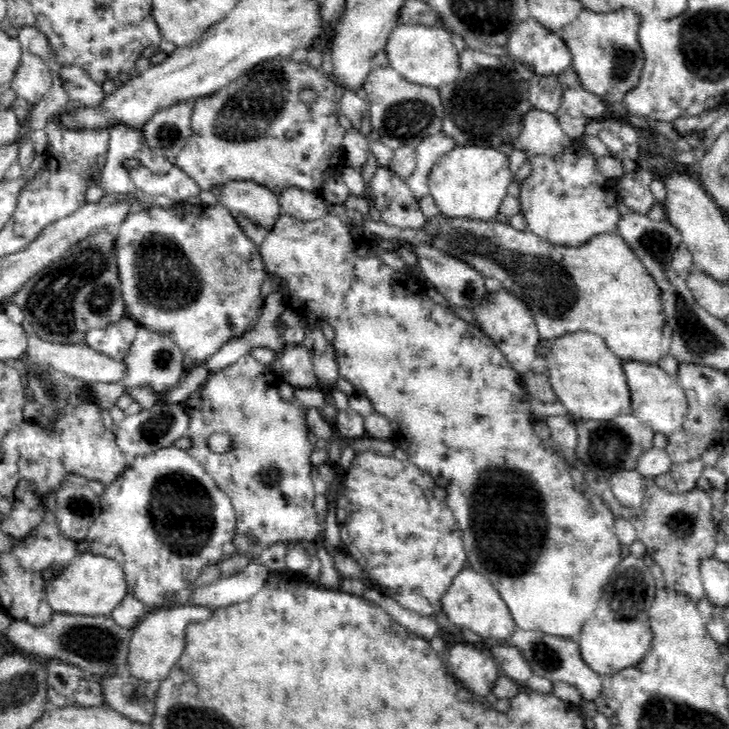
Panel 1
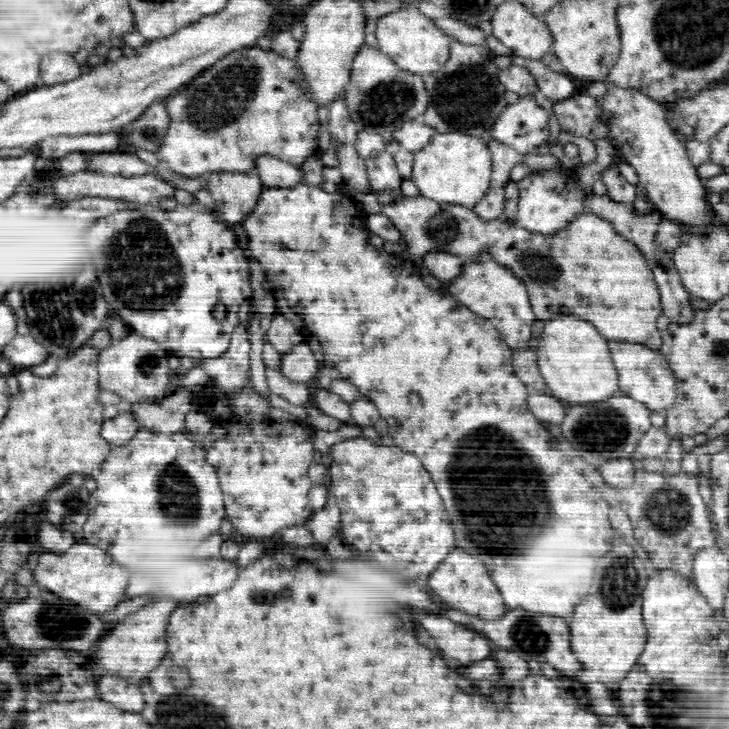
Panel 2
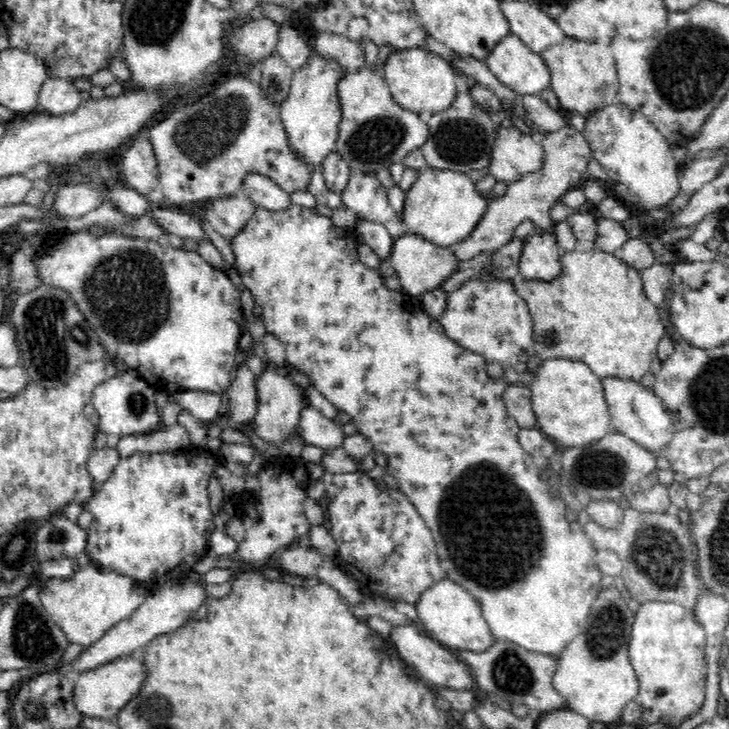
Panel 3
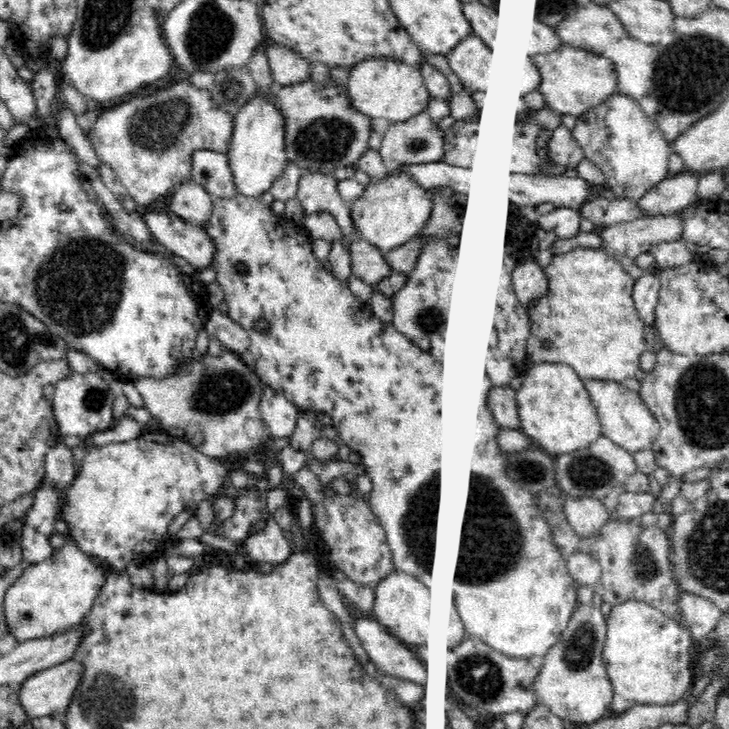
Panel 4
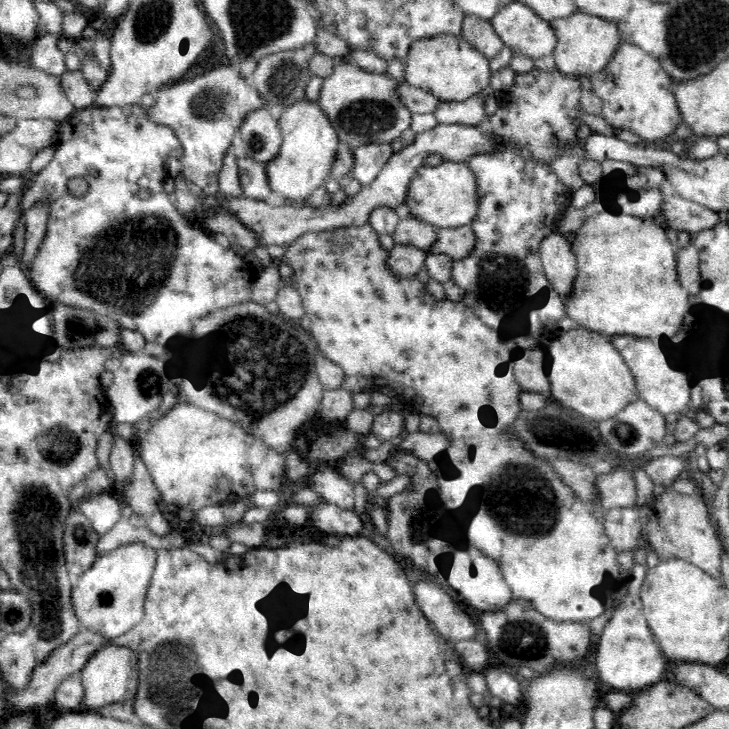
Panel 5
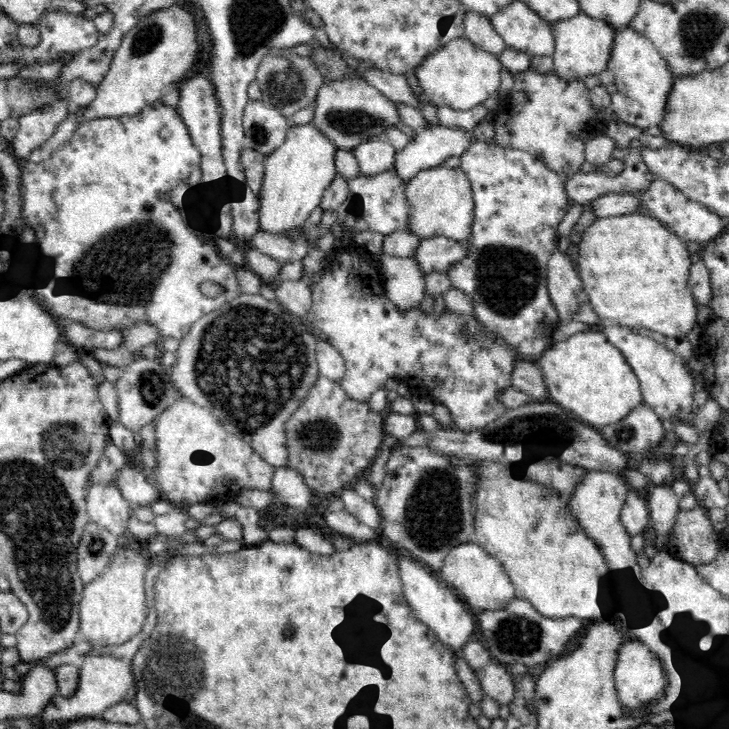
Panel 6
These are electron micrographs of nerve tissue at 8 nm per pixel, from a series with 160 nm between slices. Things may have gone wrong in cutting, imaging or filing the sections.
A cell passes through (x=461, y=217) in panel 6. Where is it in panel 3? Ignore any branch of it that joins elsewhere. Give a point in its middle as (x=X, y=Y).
(x=444, y=207)

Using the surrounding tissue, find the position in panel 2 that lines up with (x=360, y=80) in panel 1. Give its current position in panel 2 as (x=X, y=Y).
(x=340, y=65)

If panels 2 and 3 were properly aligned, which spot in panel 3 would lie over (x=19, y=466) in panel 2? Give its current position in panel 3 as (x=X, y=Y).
(x=6, y=491)

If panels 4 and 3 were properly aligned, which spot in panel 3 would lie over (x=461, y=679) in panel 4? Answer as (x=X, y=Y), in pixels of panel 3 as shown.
(x=492, y=680)

